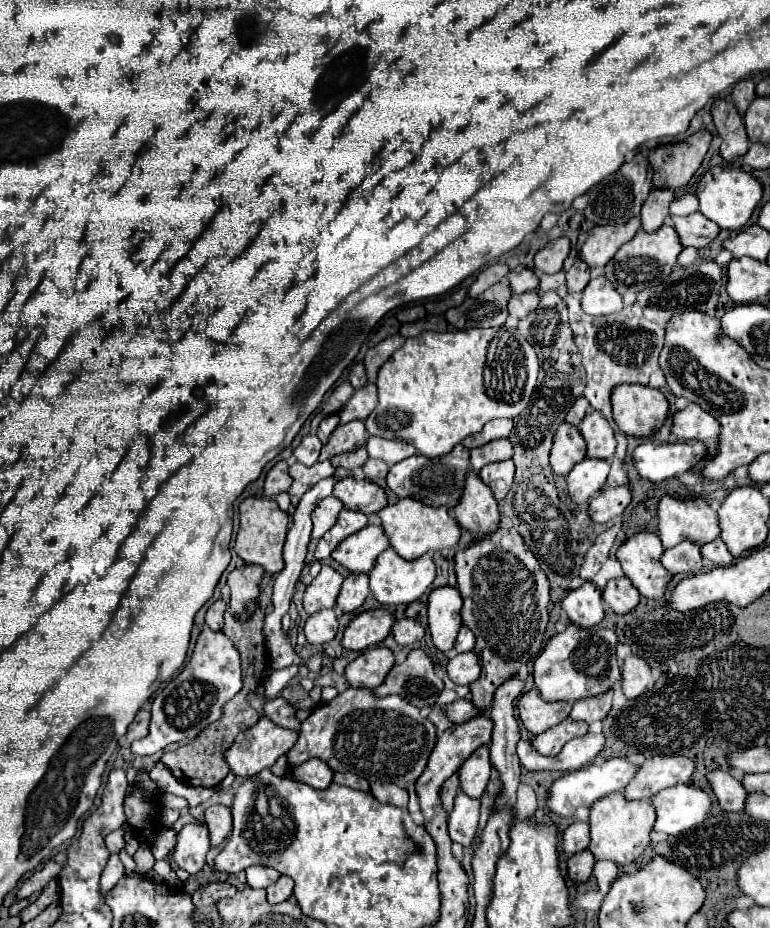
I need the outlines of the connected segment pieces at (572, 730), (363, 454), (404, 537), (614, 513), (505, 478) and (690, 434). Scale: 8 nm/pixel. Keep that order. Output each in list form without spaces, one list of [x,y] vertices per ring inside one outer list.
[[[567,717],[565,721],[561,721],[561,725],[555,725],[553,729],[547,729],[545,733],[539,733],[539,735],[533,735],[531,737],[531,745],[541,753],[541,755],[547,755],[547,757],[553,757],[561,751],[561,747],[569,741],[569,739],[575,739],[575,737],[583,737],[587,733],[587,725],[581,721],[573,721],[571,717]]]
[[[361,447],[361,449],[357,449],[357,451],[353,451],[353,453],[341,453],[341,455],[337,455],[337,457],[333,457],[331,459],[331,463],[335,465],[335,467],[345,467],[345,469],[355,469],[355,467],[361,467],[363,463],[365,463],[365,459],[369,459],[369,455],[367,455],[367,451]]]
[[[405,497],[399,499],[393,505],[387,505],[377,513],[381,517],[381,525],[391,541],[391,547],[403,557],[403,559],[417,559],[427,551],[441,551],[451,549],[457,545],[461,537],[461,527],[453,521],[449,509],[437,509],[429,507],[423,501]]]
[[[627,485],[605,489],[589,503],[589,515],[597,523],[607,523],[615,517],[621,517],[629,503],[631,503],[631,489]]]
[[[511,459],[489,463],[479,471],[479,477],[493,489],[497,501],[501,501],[509,493],[513,485],[513,475],[515,475],[515,465]]]
[[[691,403],[687,409],[677,411],[673,415],[673,429],[671,433],[679,439],[679,441],[687,441],[687,439],[697,439],[707,447],[708,453],[713,456],[716,454],[716,445],[712,439],[719,437],[719,421],[711,415],[705,413],[697,403]]]

